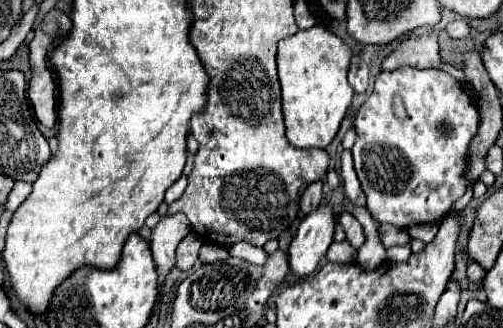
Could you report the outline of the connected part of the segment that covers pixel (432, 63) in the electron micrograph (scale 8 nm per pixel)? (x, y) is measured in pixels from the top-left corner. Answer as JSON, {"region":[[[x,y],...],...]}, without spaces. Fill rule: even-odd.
{"region":[[[430,32],[424,36],[412,36],[404,40],[386,60],[382,62],[382,72],[392,72],[404,64],[418,69],[439,69],[449,73],[460,82],[465,82],[465,75],[460,68],[445,64],[438,56],[438,34]]]}

